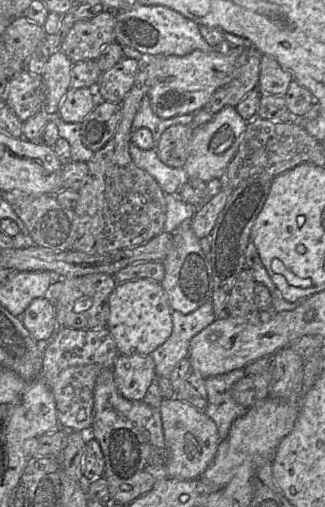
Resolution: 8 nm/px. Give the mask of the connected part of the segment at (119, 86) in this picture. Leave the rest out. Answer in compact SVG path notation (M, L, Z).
M123 57L114 67L101 74L98 84L89 88L94 90L99 101L121 104L131 90L140 62Z

